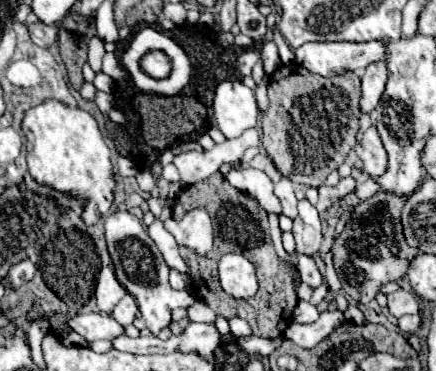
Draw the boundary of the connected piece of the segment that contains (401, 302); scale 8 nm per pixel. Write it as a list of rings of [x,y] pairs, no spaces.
[[[397,289],[395,293],[389,295],[387,299],[387,307],[389,307],[389,313],[399,319],[407,313],[419,313],[419,305],[417,305],[417,299],[413,293],[409,291],[403,291],[403,289]]]

